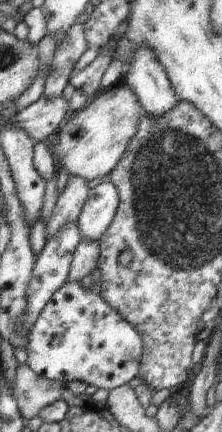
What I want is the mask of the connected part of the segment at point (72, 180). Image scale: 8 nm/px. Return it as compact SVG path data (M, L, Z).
M69 175L67 185L61 191L61 195L57 199L57 205L55 205L55 209L53 209L49 219L46 243L49 243L51 237L55 237L55 233L59 231L61 225L65 225L65 223L75 223L77 225L77 219L79 219L83 205L87 201L90 188L91 185L87 181L83 181L81 177Z

